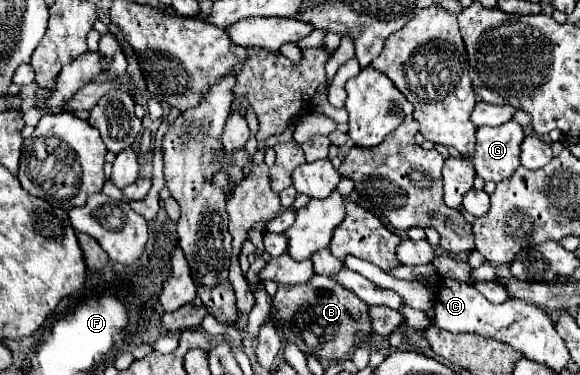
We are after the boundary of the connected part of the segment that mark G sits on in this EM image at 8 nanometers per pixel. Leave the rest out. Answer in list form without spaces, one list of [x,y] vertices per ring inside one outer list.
[[[509,121],[499,127],[479,127],[473,157],[477,175],[493,183],[509,179],[519,167],[521,141],[523,129],[517,121]]]

